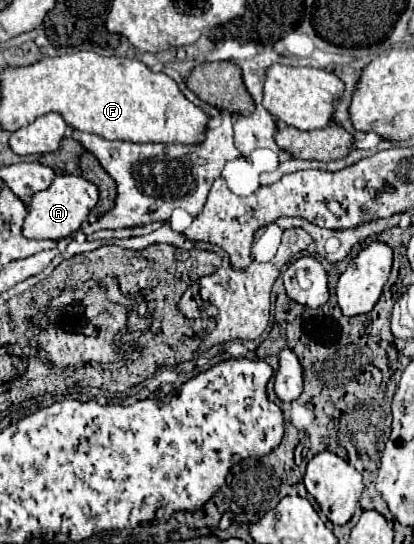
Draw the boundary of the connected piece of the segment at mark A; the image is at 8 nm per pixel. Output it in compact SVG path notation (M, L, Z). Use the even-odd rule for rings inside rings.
M74 174L56 176L48 190L36 192L32 196L32 202L28 204L30 212L24 222L24 236L26 238L50 238L50 240L66 238L88 222L88 214L96 206L96 202L98 202L96 184Z

